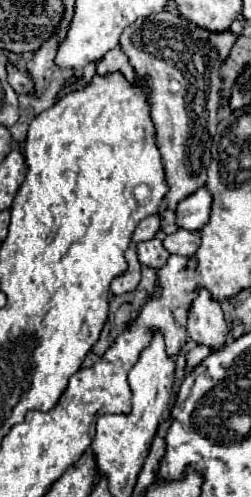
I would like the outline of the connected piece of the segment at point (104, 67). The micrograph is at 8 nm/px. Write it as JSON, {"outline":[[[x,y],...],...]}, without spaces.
{"outline":[[[116,46],[114,50],[110,50],[98,64],[98,74],[108,74],[108,72],[122,72],[130,82],[134,82],[134,76],[136,72],[132,70],[130,62],[128,62],[128,56],[122,52],[120,46]]]}

